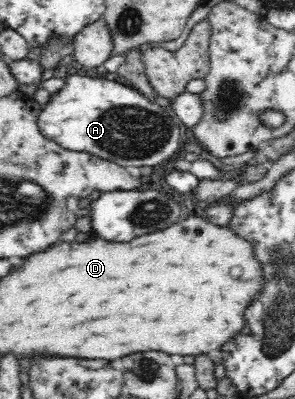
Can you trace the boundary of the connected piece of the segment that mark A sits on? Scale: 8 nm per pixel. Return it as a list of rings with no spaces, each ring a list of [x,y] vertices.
[[[78,73],[71,74],[70,76],[66,77],[61,91],[51,95],[51,98],[51,101],[49,101],[40,111],[39,117],[37,117],[37,126],[39,126],[39,130],[41,130],[41,134],[43,134],[43,136],[57,142],[57,144],[63,146],[65,149],[76,152],[85,151],[97,157],[117,162],[117,164],[130,170],[137,170],[139,167],[145,167],[145,165],[161,169],[162,166],[169,161],[169,159],[173,160],[175,158],[177,151],[180,151],[182,147],[183,143],[181,141],[181,120],[177,118],[177,115],[173,114],[171,109],[161,107],[161,105],[155,103],[153,99],[147,98],[141,94],[139,90],[136,90],[132,86],[127,85],[122,80],[117,81],[109,80],[106,78],[95,78],[91,76],[79,75]]]

